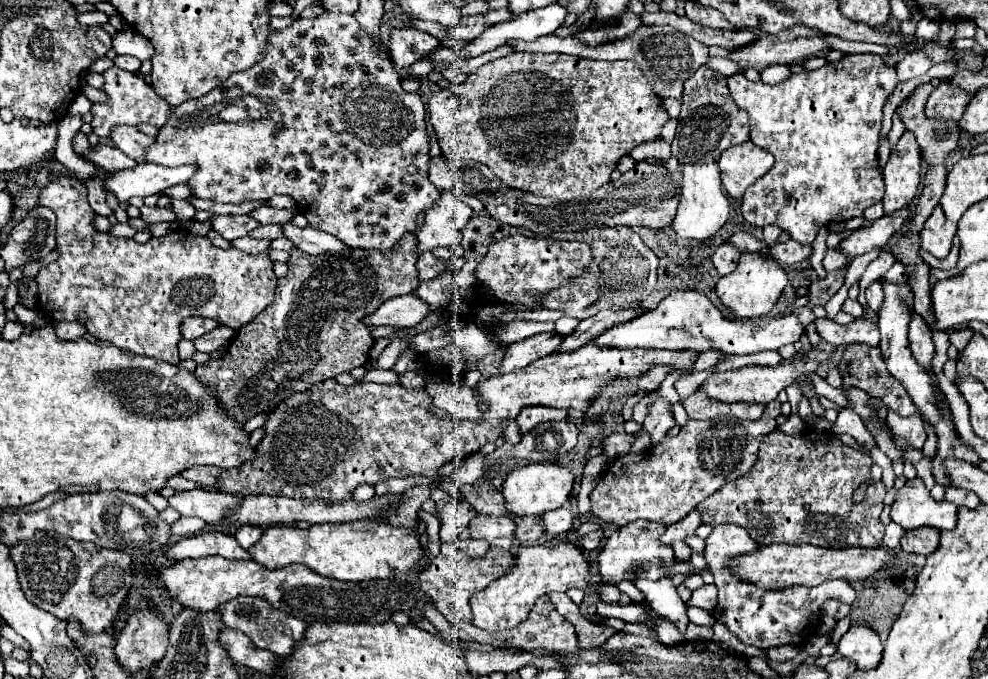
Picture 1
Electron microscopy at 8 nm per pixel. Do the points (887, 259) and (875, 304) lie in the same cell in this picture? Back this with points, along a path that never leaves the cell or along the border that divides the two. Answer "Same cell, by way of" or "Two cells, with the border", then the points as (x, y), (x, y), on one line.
Two cells, with the border (868, 310), (869, 304), (867, 302), (867, 296), (865, 292), (873, 282), (878, 281)

